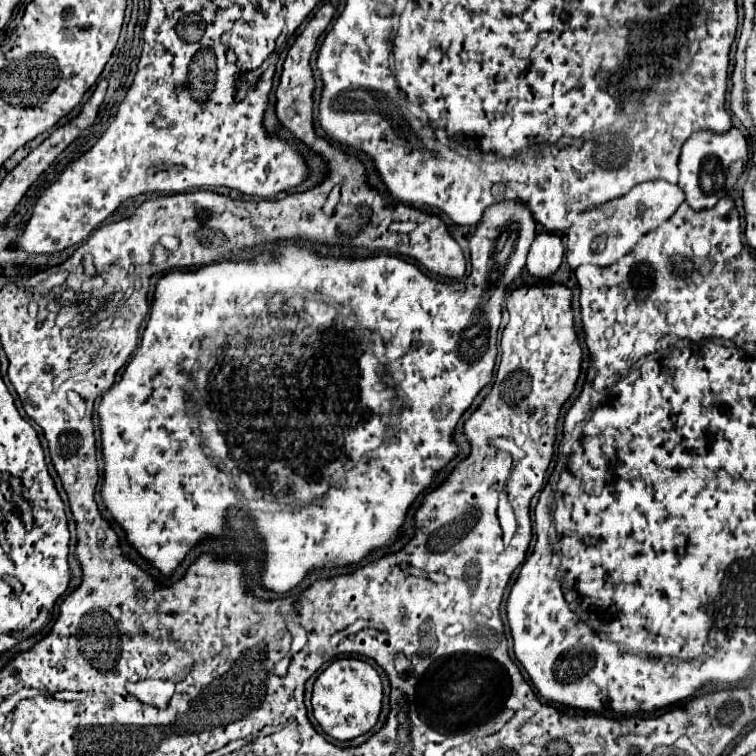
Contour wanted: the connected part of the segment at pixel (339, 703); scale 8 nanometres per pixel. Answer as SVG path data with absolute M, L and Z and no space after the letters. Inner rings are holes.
M337 658L333 660L315 680L313 688L313 716L331 738L345 742L369 732L381 714L383 684L377 670L357 658Z

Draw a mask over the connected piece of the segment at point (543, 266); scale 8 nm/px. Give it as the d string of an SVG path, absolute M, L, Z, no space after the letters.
M541 232L537 234L535 242L531 244L531 250L527 254L527 270L531 276L547 278L553 274L561 260L563 260L563 242L559 234L553 232Z

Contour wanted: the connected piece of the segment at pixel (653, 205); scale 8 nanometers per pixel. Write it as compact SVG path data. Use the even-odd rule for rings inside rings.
M657 180L657 182L647 182L647 184L637 184L627 196L623 198L615 198L611 202L605 202L603 206L591 206L591 210L583 210L571 224L571 228L567 230L567 262L571 268L577 268L579 264L595 264L595 266L611 266L613 262L617 262L619 256L627 254L633 250L633 246L637 244L637 240L647 234L649 230L657 228L659 224L663 224L675 210L677 206L683 202L683 190L679 190L677 184L665 182L665 180Z

